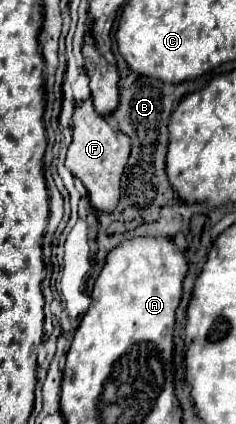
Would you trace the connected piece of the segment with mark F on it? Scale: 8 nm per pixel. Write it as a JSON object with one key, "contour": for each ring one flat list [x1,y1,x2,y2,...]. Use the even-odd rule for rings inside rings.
{"contour":[[87,100,75,108,73,114,73,142,67,150,65,166,83,182,87,188,87,198,93,210,97,212,113,212,121,200,121,176,127,166,127,158,131,154,129,138,123,132,115,132,103,116,99,116,93,108,93,102]]}

